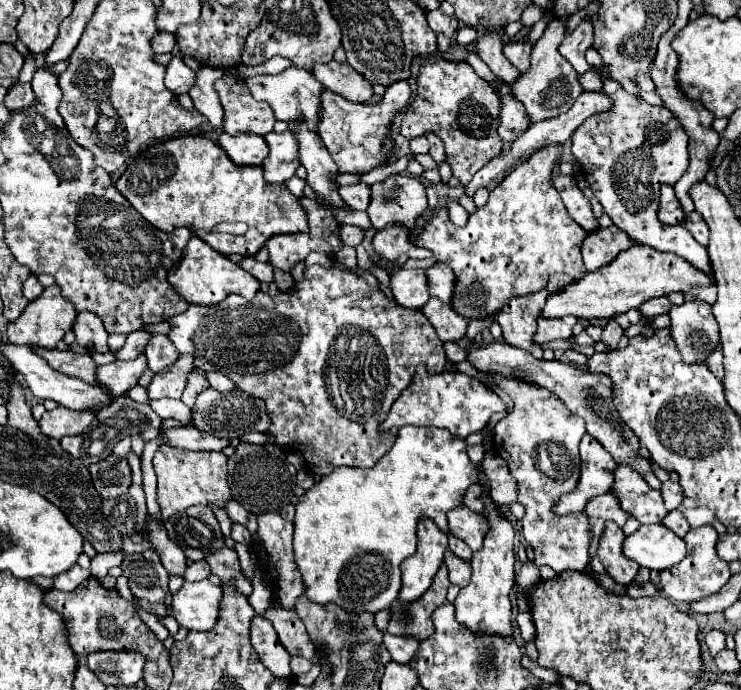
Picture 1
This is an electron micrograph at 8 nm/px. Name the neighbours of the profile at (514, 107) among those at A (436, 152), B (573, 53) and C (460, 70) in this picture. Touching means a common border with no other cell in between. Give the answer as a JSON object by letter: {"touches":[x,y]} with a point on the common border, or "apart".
{"A":"apart","B":"apart","C":{"touches":[498,122]}}

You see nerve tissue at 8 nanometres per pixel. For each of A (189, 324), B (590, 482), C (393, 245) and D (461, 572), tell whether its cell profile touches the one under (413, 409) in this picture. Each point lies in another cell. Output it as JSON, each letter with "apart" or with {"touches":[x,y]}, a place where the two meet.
{"A":{"touches":[404,389]},"B":"apart","C":"apart","D":"apart"}

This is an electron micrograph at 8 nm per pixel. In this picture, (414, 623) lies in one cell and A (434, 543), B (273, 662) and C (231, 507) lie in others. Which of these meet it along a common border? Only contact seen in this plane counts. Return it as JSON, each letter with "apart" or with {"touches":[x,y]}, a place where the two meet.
{"A":{"touches":[425,591]},"B":"apart","C":"apart"}

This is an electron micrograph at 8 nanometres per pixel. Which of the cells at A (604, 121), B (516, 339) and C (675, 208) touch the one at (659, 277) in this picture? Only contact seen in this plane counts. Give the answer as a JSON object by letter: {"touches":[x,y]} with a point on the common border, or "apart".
{"A":{"touches":[676,255]},"B":{"touches":[544,304]},"C":"apart"}

